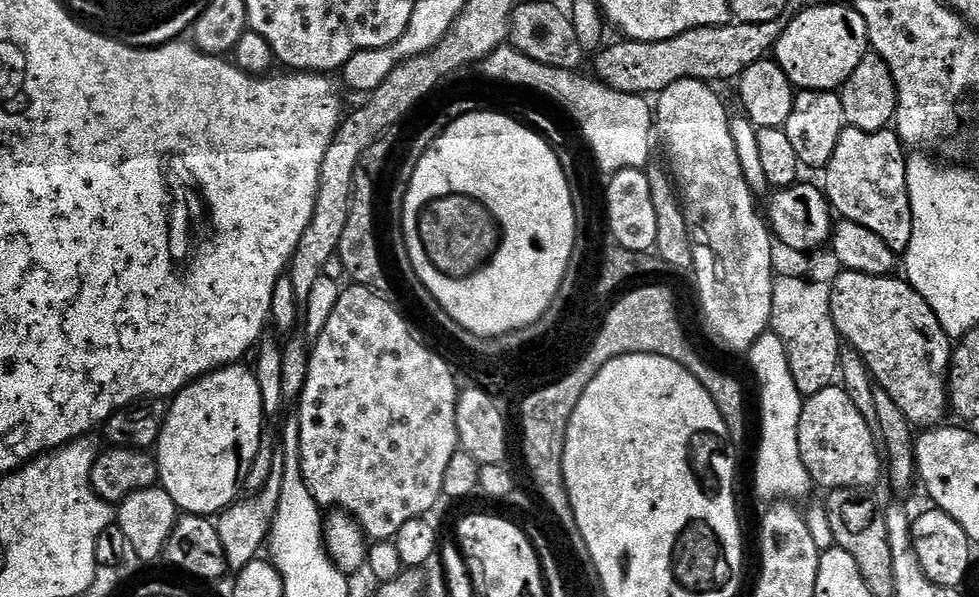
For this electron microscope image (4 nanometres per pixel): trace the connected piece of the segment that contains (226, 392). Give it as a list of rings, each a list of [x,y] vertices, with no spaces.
[[[234,363],[228,365],[227,368],[217,368],[215,372],[206,373],[205,376],[201,376],[200,379],[194,383],[188,384],[181,392],[171,397],[168,406],[168,417],[162,428],[162,434],[156,443],[154,455],[156,457],[156,464],[160,468],[159,487],[164,488],[166,494],[170,494],[170,498],[174,498],[177,509],[179,509],[181,513],[212,518],[224,512],[225,509],[236,503],[238,497],[241,495],[241,493],[239,493],[240,488],[242,492],[242,485],[247,481],[248,475],[250,474],[252,463],[258,454],[260,439],[264,431],[266,431],[266,424],[264,424],[266,423],[266,417],[263,410],[262,392],[259,389],[253,369],[248,366],[247,368],[240,367],[244,366],[241,366],[239,363]]]

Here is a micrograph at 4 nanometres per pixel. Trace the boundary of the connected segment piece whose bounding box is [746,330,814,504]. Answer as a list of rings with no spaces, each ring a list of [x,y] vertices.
[[[771,330],[757,338],[754,346],[748,350],[746,359],[760,386],[760,444],[754,472],[754,490],[766,504],[781,498],[798,502],[814,488],[812,476],[806,470],[798,448],[798,425],[805,399],[790,372],[786,348]]]

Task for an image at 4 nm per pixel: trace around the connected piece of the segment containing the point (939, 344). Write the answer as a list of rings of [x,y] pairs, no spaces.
[[[837,271],[836,281],[831,281],[830,310],[834,326],[845,341],[859,353],[871,372],[873,381],[898,402],[898,410],[917,429],[932,429],[949,411],[948,370],[952,363],[953,341],[942,330],[934,310],[913,290],[907,279],[890,276],[871,276],[861,272]]]

